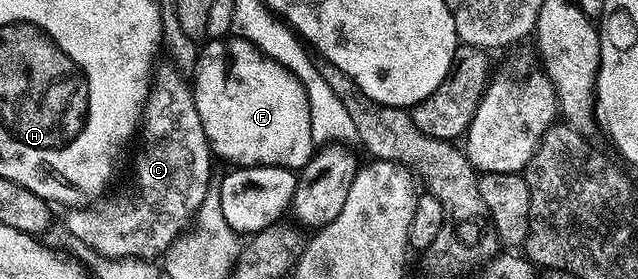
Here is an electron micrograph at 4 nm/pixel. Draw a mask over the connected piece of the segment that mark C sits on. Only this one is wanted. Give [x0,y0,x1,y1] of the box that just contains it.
[65,64,212,261]

